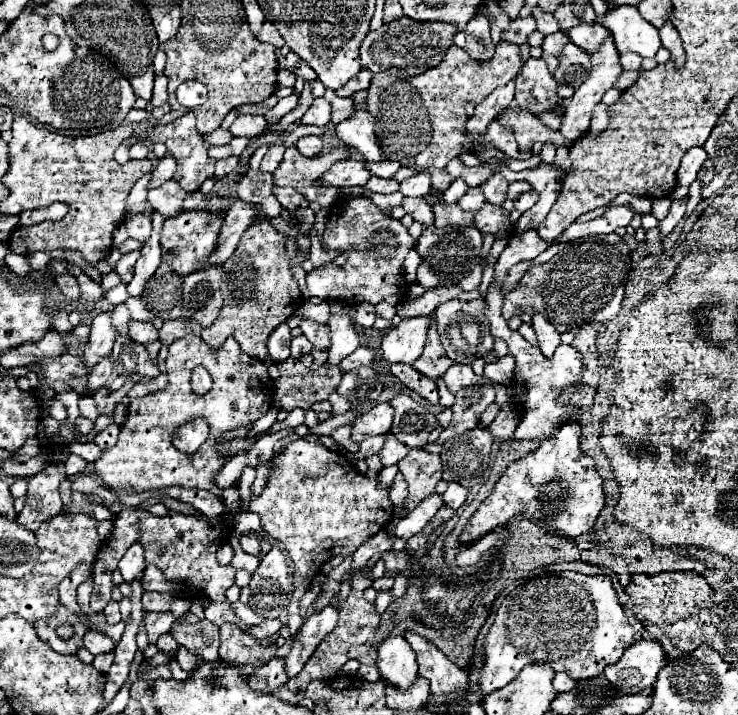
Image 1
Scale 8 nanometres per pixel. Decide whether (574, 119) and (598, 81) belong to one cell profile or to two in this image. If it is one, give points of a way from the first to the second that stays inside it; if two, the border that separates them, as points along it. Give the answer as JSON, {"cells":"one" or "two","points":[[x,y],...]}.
{"cells":"one","points":[[577,98]]}

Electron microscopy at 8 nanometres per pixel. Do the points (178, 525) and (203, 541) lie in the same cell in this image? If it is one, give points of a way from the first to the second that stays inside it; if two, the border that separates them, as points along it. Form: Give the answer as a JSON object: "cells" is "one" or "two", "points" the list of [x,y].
{"cells":"one","points":[[189,522]]}

